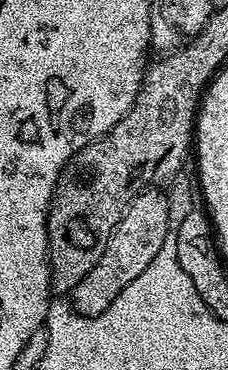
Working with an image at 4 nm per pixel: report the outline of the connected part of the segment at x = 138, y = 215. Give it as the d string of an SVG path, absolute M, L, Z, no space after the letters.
M147 187L136 194L130 200L130 206L122 212L120 223L108 239L100 259L72 290L74 310L85 317L98 318L108 307L112 307L112 299L116 299L116 295L120 295L120 291L124 291L132 279L140 279L148 263L156 259L156 254L160 252L160 247L164 247L164 239L168 239L170 232L169 196L158 187Z

